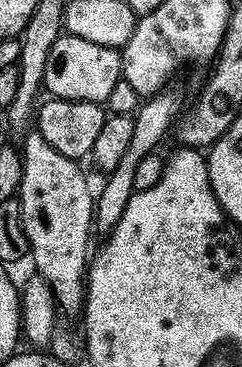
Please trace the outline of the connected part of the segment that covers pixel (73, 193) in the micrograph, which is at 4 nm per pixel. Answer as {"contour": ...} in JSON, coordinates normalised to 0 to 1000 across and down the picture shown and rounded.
{"contour":[[[145,346],[120,349],[91,398],[95,482],[74,540],[95,580],[124,706],[264,850],[314,856],[355,801],[364,657],[388,608],[393,534],[318,436],[256,425]]]}

